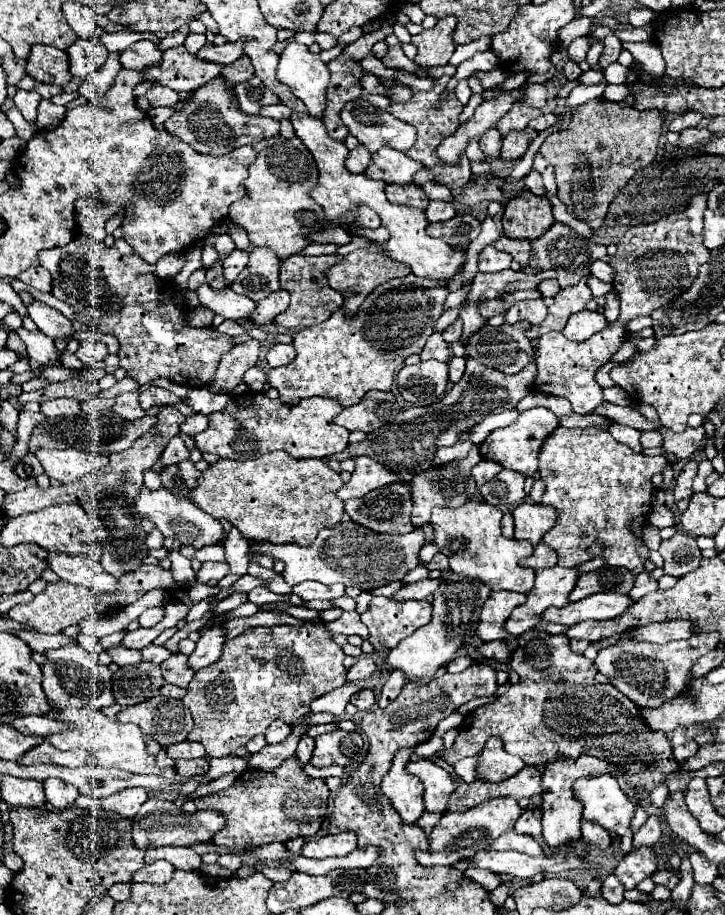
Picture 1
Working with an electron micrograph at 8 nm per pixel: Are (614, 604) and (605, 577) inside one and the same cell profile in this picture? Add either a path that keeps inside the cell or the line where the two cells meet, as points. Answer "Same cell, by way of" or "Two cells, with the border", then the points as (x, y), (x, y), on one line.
Two cells, with the border (570, 602), (582, 601), (587, 597), (599, 593), (620, 593), (622, 596), (629, 596)

